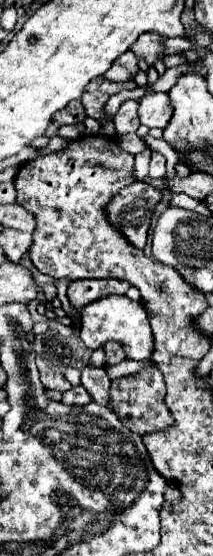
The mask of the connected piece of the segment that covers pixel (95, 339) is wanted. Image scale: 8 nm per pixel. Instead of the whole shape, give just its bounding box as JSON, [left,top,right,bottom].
[80,295,154,361]

